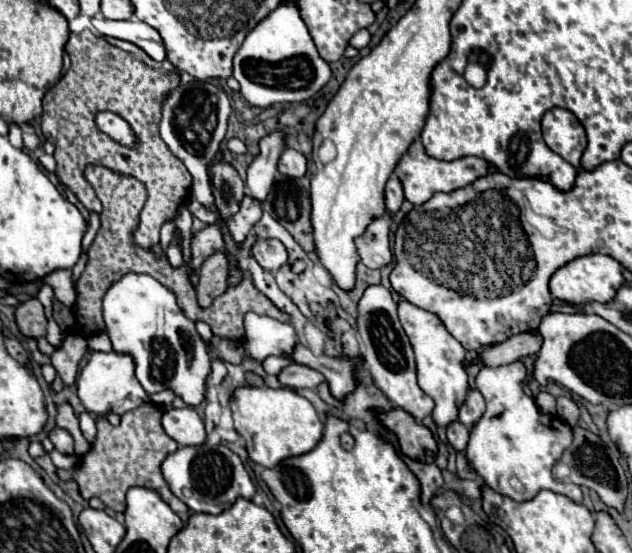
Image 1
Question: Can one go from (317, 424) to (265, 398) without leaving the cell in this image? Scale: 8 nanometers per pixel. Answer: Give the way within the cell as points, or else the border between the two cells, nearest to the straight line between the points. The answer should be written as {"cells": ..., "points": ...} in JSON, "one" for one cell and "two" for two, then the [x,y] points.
{"cells":"one","points":[[314,429]]}

